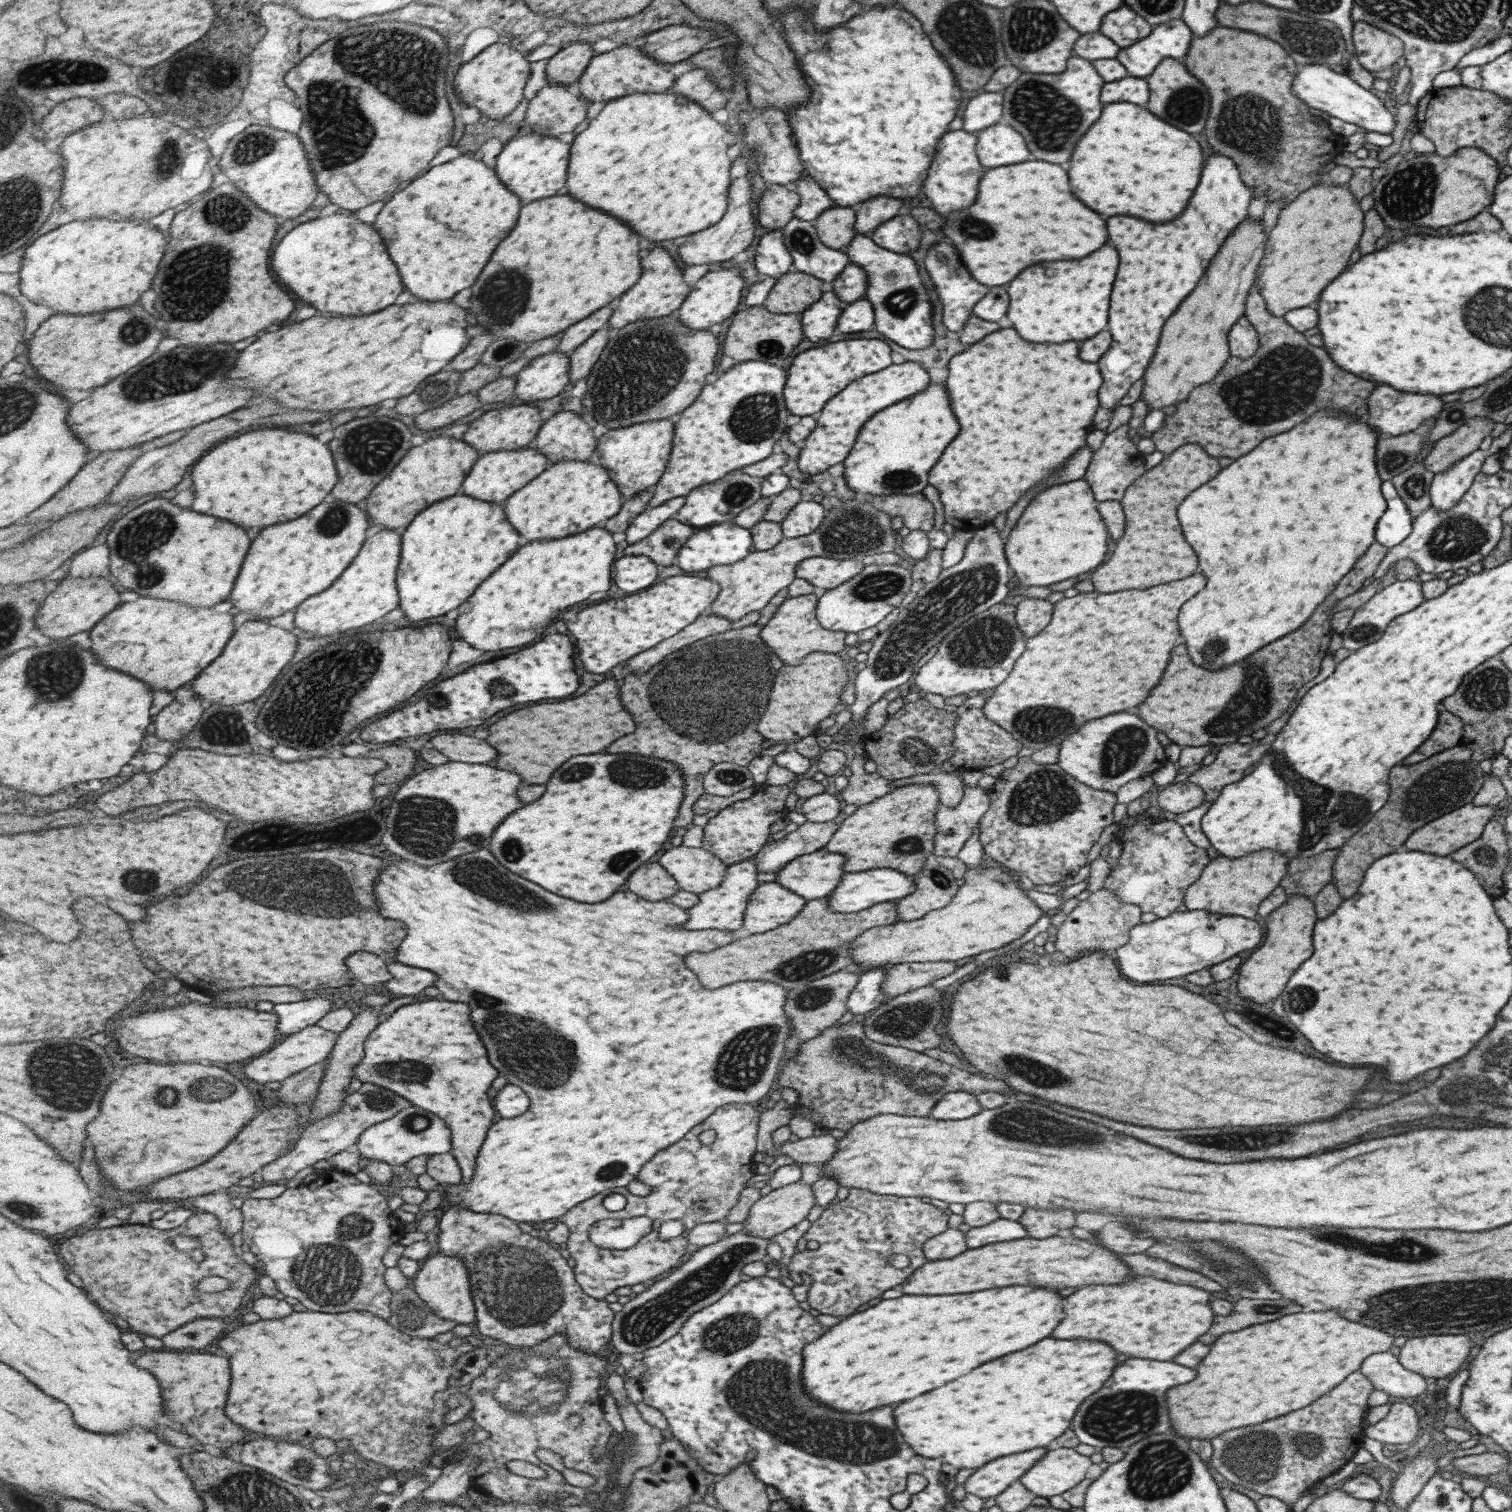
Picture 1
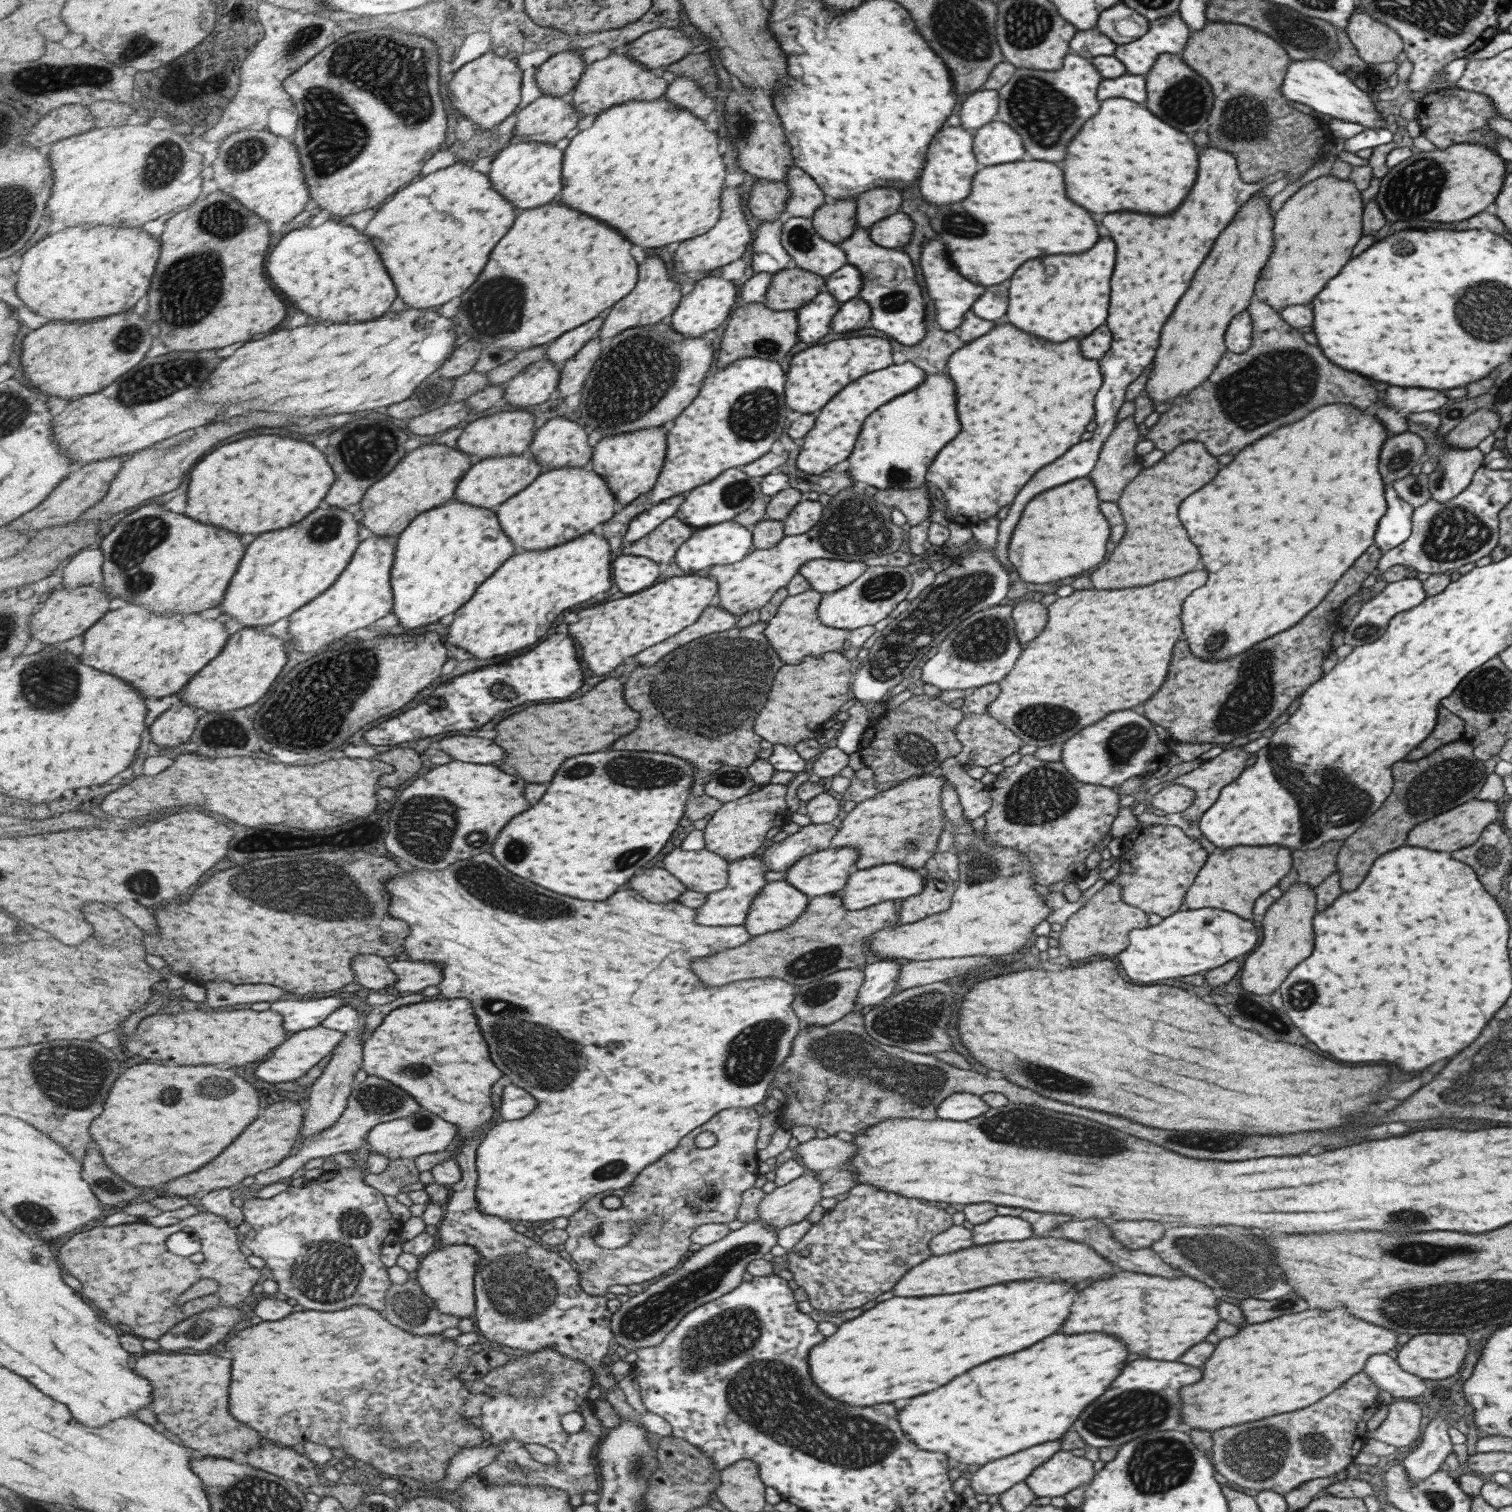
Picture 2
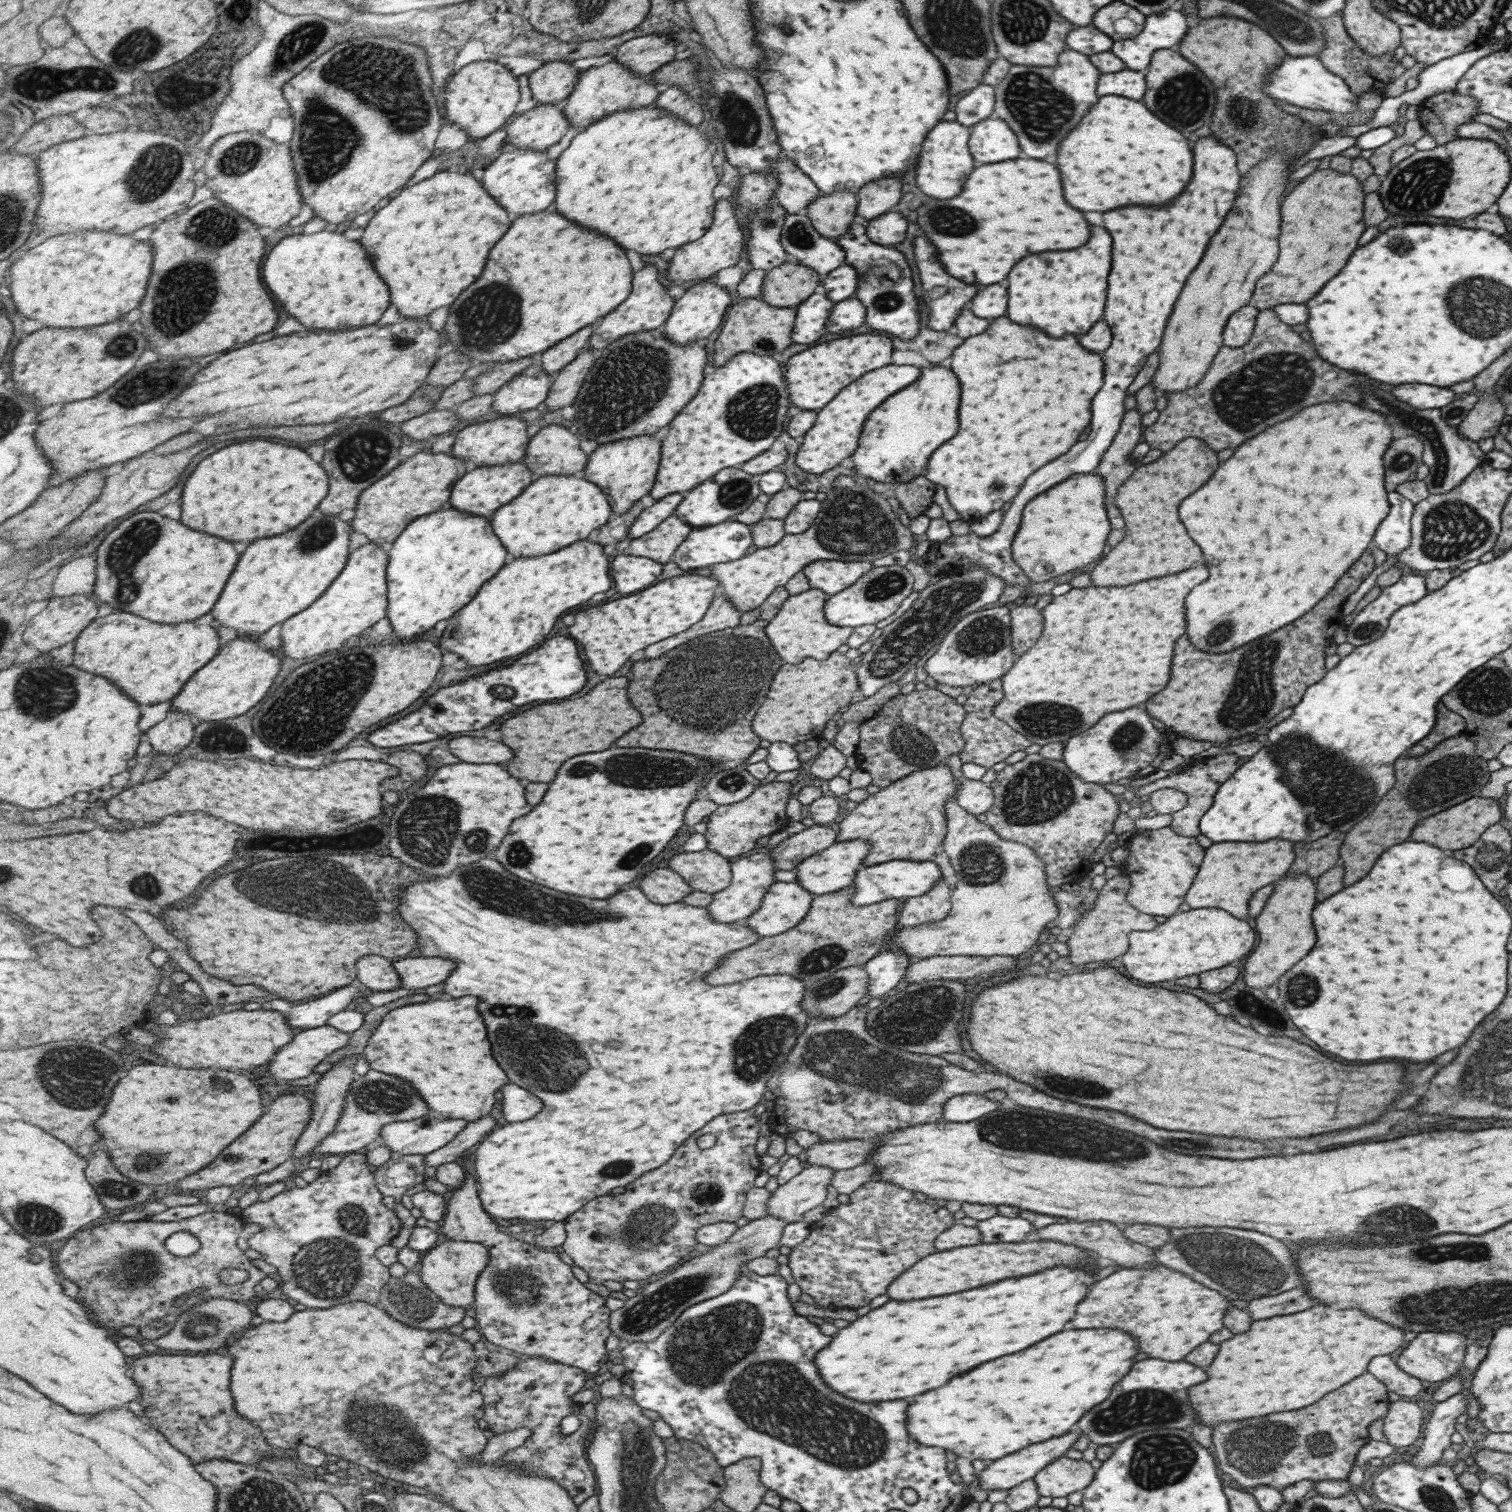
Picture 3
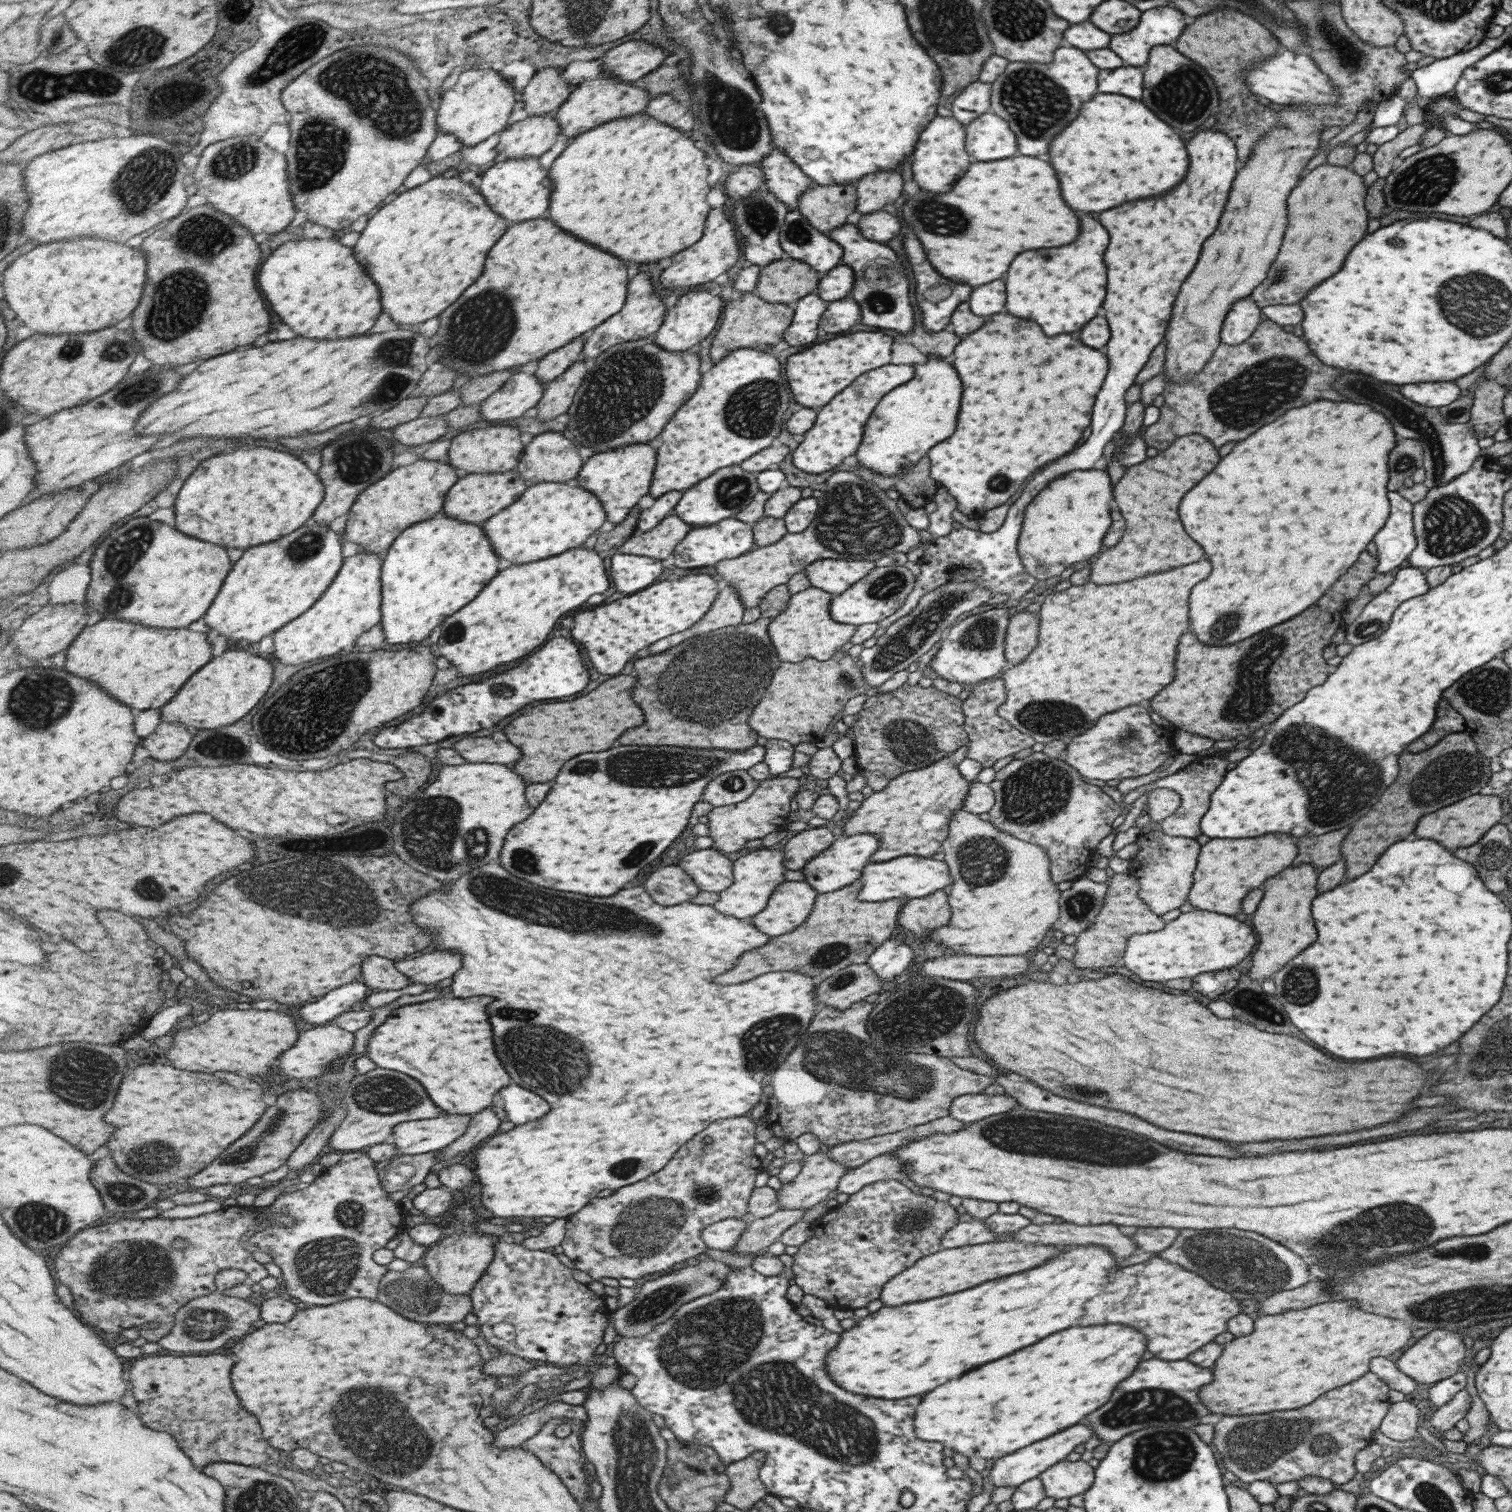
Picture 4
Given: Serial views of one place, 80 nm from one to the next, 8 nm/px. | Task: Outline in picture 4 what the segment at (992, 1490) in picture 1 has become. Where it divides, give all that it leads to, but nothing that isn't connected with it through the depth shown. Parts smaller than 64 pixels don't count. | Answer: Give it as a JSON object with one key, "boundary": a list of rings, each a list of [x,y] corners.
{"boundary":[[[1081,1422],[1081,1424],[1078,1423],[1075,1426],[1069,1426],[1069,1428],[1060,1430],[1043,1440],[1032,1442],[1029,1446],[1024,1446],[1022,1449],[1011,1452],[1009,1456],[1005,1455],[994,1459],[993,1465],[989,1470],[989,1480],[995,1487],[1019,1486],[1022,1482],[1037,1477],[1038,1474],[1041,1474],[1041,1472],[1047,1470],[1050,1466],[1063,1460],[1075,1446],[1085,1443],[1092,1435],[1092,1428],[1085,1426]]]}

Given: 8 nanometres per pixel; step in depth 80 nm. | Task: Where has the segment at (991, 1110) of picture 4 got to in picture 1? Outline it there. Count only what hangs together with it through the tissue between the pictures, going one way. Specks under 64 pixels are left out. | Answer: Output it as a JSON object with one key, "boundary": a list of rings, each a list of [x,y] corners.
{"boundary":[[[949,1092],[944,1094],[929,1112],[929,1118],[935,1120],[961,1120],[969,1118],[981,1111],[976,1095],[965,1092]]]}

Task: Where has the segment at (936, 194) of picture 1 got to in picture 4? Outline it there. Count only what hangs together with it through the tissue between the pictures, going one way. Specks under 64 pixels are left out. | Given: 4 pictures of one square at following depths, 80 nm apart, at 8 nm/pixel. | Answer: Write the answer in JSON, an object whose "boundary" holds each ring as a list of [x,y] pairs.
{"boundary":[[[935,116],[929,120],[929,124],[921,130],[911,154],[911,172],[919,188],[933,194],[941,194],[949,190],[949,186],[963,174],[963,170],[967,170],[969,156],[963,150],[964,136],[964,125],[952,117]]]}

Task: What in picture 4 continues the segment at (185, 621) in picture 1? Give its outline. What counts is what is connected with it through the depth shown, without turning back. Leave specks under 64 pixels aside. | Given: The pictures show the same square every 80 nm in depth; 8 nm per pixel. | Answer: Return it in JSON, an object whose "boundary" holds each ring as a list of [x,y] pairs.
{"boundary":[[[101,619],[85,627],[66,650],[65,669],[97,682],[131,708],[151,710],[167,705],[184,684],[213,659],[213,648],[203,632]]]}

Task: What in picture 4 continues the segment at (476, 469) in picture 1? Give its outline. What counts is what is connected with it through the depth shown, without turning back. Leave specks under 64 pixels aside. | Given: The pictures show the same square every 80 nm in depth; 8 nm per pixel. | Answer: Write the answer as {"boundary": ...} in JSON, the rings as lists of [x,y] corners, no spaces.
{"boundary":[[[518,470],[509,472],[486,472],[485,474],[470,474],[460,478],[448,492],[444,504],[444,513],[451,518],[482,524],[491,517],[511,506],[528,489],[526,480]]]}

